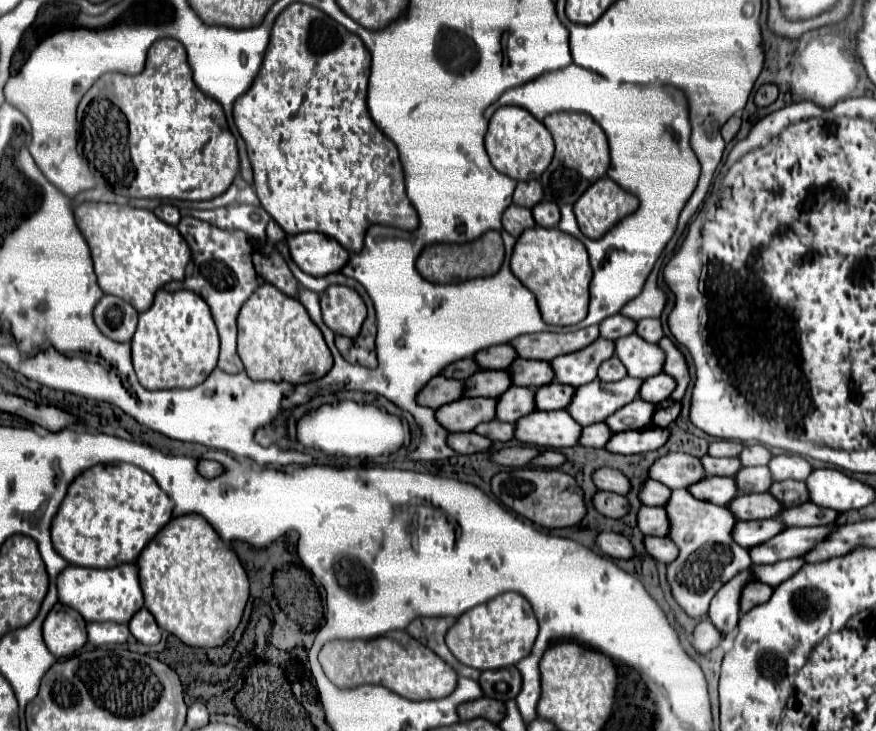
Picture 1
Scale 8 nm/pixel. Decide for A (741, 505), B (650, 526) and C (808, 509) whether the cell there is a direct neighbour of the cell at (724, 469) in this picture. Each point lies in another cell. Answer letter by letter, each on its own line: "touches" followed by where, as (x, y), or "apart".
A: apart
B: apart
C: apart

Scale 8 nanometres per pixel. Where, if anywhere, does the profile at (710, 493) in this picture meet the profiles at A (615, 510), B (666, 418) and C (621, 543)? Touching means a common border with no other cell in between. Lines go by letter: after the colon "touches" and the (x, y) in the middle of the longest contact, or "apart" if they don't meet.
A: apart
B: apart
C: apart

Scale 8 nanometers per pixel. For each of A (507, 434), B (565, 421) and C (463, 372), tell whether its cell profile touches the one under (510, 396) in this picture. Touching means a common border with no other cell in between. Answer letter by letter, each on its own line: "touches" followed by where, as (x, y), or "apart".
A: touches (504, 421)
B: touches (526, 415)
C: apart

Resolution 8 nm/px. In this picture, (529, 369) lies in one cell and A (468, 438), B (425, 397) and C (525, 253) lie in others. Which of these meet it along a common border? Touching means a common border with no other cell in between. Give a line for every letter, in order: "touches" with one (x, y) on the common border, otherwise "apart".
A: apart
B: apart
C: apart

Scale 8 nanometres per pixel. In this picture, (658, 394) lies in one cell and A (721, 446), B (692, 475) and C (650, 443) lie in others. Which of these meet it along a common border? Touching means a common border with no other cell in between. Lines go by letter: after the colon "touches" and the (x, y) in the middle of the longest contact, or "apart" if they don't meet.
A: apart
B: apart
C: apart

